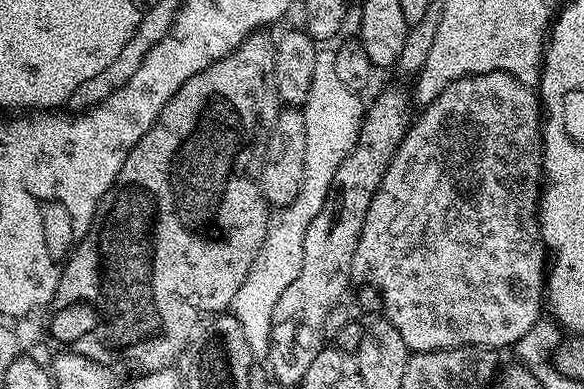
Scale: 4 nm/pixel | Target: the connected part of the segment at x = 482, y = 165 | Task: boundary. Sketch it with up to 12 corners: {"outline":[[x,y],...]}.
{"outline":[[506,71],[425,104],[350,278],[415,351],[543,314],[544,112]]}

